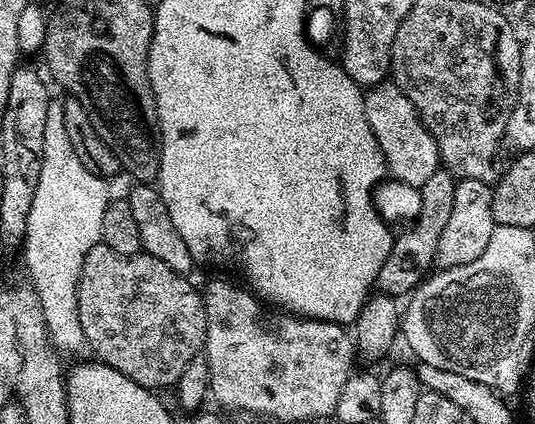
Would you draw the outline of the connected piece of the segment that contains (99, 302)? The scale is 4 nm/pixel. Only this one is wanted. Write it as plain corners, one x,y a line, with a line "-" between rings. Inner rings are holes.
103,244
90,248
74,303
87,349
147,390
160,392
163,386
175,387
186,364
201,357
206,340
204,295
188,281
149,254
122,256

